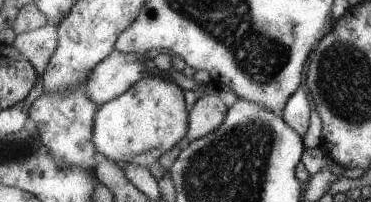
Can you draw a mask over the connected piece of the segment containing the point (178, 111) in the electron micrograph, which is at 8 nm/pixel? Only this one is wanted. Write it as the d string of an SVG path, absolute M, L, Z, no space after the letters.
M158 72L154 75L142 78L137 81L125 94L116 99L102 104L94 118L93 140L97 150L106 156L110 161L116 163L126 162L144 167L150 167L158 161L166 151L174 149L184 137L187 137L189 130L189 111L184 101L184 89L174 79L166 81Z

